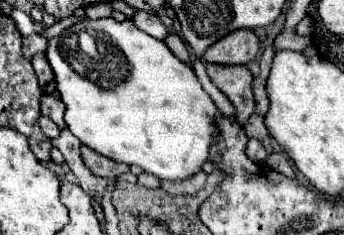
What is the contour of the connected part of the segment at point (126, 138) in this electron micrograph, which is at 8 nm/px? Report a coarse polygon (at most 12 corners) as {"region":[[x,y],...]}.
{"region":[[83,20],[47,40],[69,130],[185,180],[217,106],[165,42]]}

